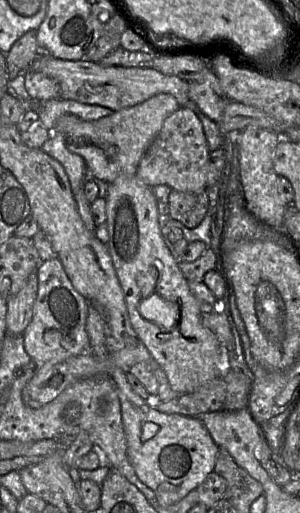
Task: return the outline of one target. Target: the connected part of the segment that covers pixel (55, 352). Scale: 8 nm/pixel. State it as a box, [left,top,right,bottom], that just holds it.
[22,258,89,365]

